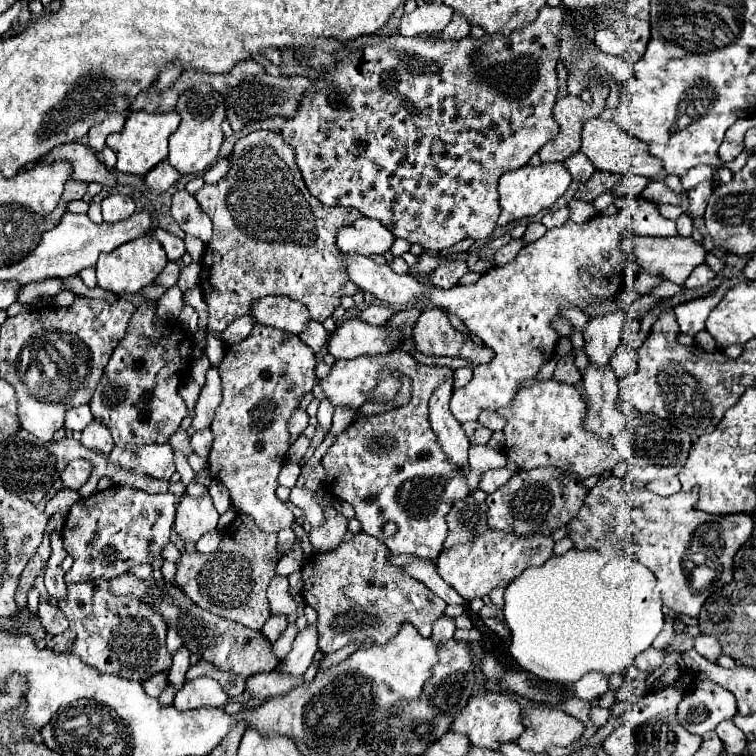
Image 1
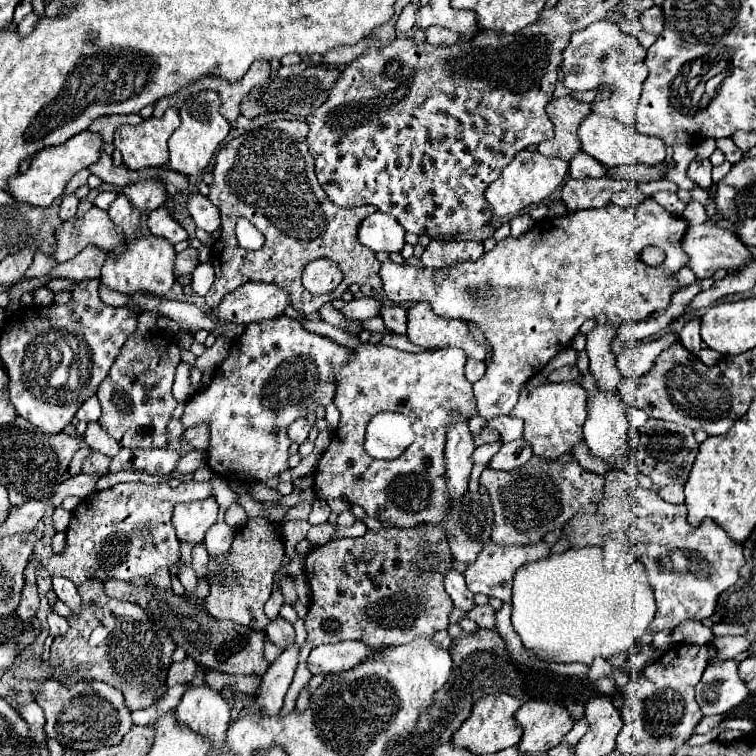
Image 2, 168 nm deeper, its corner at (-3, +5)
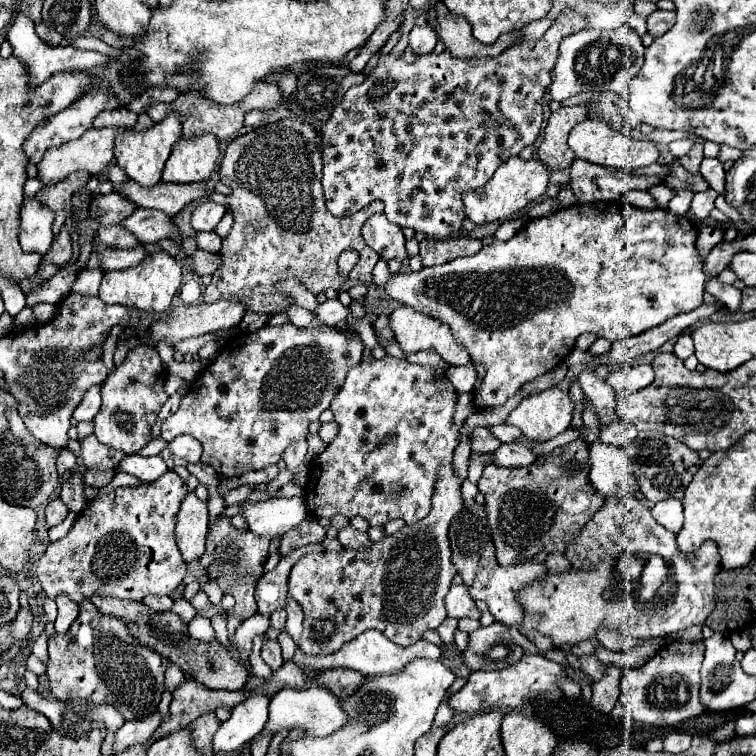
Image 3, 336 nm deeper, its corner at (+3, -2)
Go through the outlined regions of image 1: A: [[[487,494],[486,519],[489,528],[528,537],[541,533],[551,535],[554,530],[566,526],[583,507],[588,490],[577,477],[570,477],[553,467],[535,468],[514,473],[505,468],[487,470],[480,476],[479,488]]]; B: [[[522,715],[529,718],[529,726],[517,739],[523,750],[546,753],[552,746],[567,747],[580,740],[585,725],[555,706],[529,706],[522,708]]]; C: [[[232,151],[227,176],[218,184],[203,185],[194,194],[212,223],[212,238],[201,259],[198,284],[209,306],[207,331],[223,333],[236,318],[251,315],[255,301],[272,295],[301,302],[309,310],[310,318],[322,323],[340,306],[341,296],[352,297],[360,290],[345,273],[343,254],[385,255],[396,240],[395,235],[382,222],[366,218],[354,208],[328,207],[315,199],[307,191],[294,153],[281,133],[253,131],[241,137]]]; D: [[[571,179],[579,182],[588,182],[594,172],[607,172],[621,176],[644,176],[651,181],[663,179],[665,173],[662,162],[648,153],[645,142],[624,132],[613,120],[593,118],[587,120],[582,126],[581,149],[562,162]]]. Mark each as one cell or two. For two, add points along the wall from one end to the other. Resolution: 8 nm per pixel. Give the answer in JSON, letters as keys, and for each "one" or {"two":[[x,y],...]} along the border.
{"A":{"two":[[514,473],[505,483],[488,495]]},"B":"one","C":{"two":[[361,216],[348,225],[344,225],[335,234],[335,245],[343,253]]},"D":{"two":[[579,151],[590,161],[596,170]]}}

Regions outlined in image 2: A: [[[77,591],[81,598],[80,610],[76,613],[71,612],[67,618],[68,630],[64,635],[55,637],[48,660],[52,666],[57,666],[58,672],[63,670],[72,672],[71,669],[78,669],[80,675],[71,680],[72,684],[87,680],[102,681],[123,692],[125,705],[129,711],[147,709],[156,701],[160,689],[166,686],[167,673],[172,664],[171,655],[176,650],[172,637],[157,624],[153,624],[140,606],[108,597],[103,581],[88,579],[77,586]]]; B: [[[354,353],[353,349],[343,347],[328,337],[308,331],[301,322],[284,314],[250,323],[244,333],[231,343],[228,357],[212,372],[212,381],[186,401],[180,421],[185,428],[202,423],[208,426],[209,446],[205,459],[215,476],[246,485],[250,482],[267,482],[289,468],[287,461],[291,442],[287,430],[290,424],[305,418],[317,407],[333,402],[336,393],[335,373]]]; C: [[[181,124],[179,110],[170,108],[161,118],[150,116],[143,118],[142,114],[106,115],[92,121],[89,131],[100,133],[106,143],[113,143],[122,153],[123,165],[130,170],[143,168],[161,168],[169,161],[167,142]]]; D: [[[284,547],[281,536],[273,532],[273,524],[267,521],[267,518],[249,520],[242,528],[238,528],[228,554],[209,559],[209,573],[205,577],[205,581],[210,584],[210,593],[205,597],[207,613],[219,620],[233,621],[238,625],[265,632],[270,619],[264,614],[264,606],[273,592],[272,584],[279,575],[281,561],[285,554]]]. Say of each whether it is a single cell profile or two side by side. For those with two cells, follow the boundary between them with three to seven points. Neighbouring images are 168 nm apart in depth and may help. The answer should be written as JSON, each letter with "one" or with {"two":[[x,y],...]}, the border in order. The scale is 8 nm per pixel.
{"A":"one","B":"one","C":{"two":[[143,118],[135,125],[125,123],[118,126],[112,135],[113,142]]},"D":"one"}

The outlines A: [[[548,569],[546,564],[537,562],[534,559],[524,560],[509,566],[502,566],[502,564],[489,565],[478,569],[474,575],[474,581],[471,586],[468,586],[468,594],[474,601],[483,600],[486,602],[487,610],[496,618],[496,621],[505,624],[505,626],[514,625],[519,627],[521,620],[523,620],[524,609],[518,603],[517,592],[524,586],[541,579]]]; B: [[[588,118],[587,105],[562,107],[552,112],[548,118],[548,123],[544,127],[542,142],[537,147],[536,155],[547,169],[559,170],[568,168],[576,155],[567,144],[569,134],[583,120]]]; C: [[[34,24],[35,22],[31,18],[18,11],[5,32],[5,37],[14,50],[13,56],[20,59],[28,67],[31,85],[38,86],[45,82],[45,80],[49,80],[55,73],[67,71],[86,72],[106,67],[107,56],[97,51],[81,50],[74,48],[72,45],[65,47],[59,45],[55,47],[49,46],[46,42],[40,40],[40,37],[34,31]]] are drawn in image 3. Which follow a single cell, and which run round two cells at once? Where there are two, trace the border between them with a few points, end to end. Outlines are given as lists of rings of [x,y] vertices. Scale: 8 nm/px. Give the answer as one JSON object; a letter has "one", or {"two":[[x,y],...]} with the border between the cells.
{"A":"one","B":"one","C":"one"}

